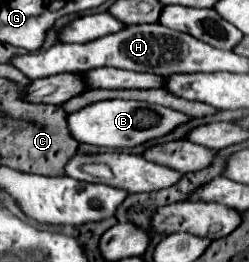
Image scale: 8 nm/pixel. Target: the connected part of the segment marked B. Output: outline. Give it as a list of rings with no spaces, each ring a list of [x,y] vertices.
[[[102,100],[72,114],[66,114],[68,130],[78,142],[108,146],[108,148],[126,148],[126,146],[144,144],[174,130],[178,124],[186,120],[190,120],[190,116],[182,112],[148,102],[136,102],[136,100]]]

